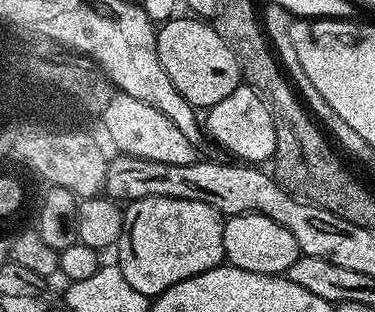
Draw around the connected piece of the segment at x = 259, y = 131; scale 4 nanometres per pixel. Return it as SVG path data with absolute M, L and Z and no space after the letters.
M248 85L237 87L231 93L231 97L223 97L223 101L219 101L219 105L208 108L206 115L209 116L204 116L204 130L208 137L210 135L229 154L226 156L250 165L265 165L272 160L275 153L275 121L273 114L269 112L268 103L252 87Z

